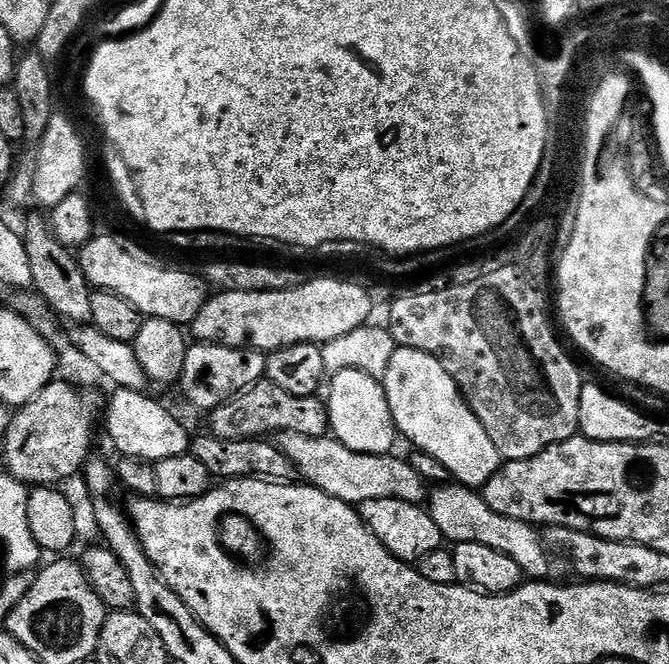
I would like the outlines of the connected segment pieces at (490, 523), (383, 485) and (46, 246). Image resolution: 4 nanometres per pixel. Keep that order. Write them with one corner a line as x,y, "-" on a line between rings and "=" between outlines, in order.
459,482
441,484
431,489
426,507
434,522
438,522
438,530
442,530
445,541
453,545
478,542
482,546
490,546
490,550
499,550
500,553
514,558
525,577
536,582
549,579
548,567
554,560
544,547
541,533
526,522
506,518
506,514
494,514
494,510
486,506
483,495
477,489
466,488
=
293,432
279,433
278,447
307,483
347,504
359,506
374,498
398,498
398,502
418,505
425,503
426,481
407,459
399,460
396,454
358,454
331,435
306,436
=
47,215
32,216
22,227
26,258
30,258
30,272
32,285
35,291
44,299
45,305
53,308
60,316
68,320
91,321
92,318
92,293
91,284
82,274
80,261
73,249
62,246
52,232
52,226

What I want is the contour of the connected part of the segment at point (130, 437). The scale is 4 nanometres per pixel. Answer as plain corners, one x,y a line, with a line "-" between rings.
116,388
107,397
108,436
121,457
155,462
183,456
189,451
188,432
184,424
164,404
159,404
147,391
135,392

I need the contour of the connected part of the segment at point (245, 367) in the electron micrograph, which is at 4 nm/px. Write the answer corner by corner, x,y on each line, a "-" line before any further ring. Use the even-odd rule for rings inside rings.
193,343
186,354
186,366
178,381
184,387
184,396
192,400
196,408
211,410
239,396
247,388
253,388
259,380
265,379
268,370
268,356
254,348
223,348
220,344

